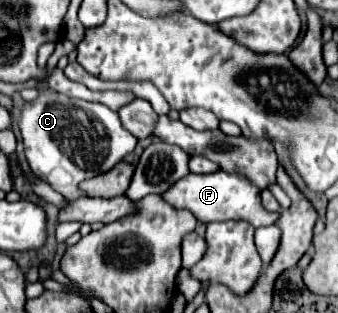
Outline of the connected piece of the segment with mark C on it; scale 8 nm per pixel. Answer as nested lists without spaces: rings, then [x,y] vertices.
[[[49,88],[41,90],[33,102],[23,104],[17,124],[29,168],[67,200],[81,198],[79,184],[83,180],[111,170],[137,144],[137,138],[123,128],[117,112],[103,104],[69,98]]]

